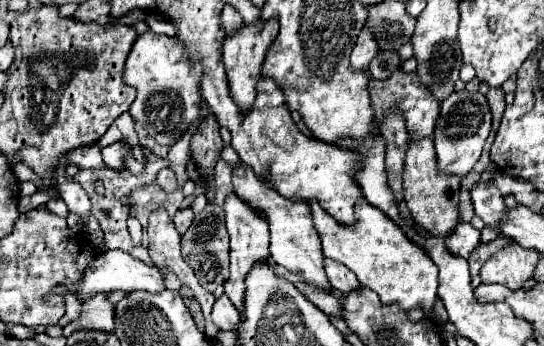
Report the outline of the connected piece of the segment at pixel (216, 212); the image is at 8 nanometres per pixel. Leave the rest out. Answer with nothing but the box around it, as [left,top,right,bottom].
[181,204,229,292]

